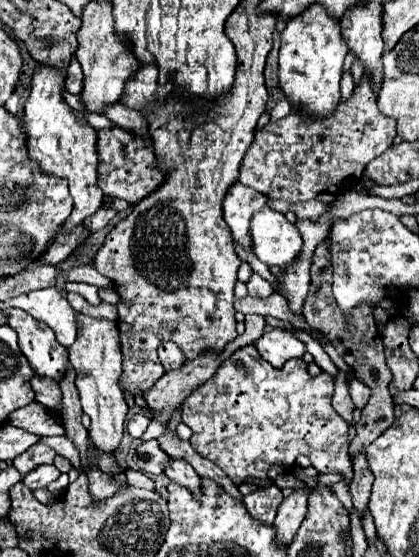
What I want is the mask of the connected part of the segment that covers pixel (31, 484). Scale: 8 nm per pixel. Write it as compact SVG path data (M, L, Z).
M38 466L34 468L30 474L24 476L24 484L30 488L30 490L36 490L36 488L46 488L50 482L54 482L56 478L60 476L60 470L56 466Z

